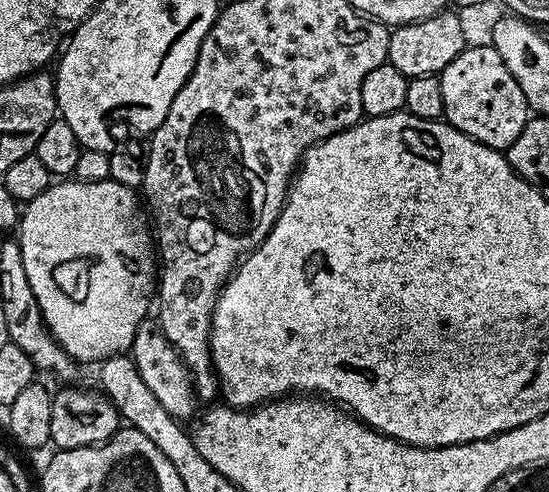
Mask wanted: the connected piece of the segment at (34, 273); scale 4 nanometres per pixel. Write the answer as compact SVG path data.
M74 177L64 178L62 181L52 182L50 187L41 193L41 197L33 197L21 211L21 218L17 226L17 238L21 245L21 261L25 261L25 274L29 277L29 285L33 289L33 297L37 297L37 305L41 309L41 317L49 329L49 333L69 353L72 359L80 364L98 364L114 355L130 352L135 344L137 329L148 318L153 307L153 296L157 291L157 247L153 242L153 231L149 226L148 216L145 214L144 204L140 196L132 188L119 184L113 178L105 181L81 181Z

